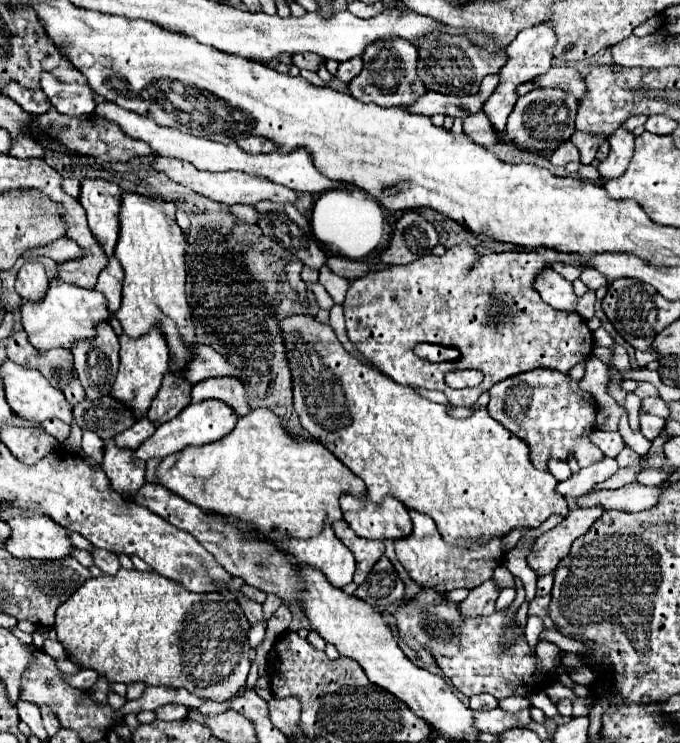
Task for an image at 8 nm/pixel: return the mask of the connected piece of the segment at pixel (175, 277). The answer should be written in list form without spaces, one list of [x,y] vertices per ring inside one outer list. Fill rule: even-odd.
[[[122,192],[120,198],[120,236],[114,250],[114,256],[122,264],[126,278],[124,278],[124,292],[122,292],[122,306],[116,312],[116,318],[120,320],[124,332],[132,338],[138,338],[140,334],[148,332],[152,324],[158,324],[166,336],[166,342],[170,346],[170,358],[176,362],[176,368],[184,368],[188,362],[188,356],[192,356],[192,346],[196,342],[194,336],[194,324],[190,320],[190,308],[184,294],[184,282],[186,282],[186,270],[184,270],[184,254],[186,254],[186,238],[176,224],[174,218],[174,202],[150,198],[142,194]]]

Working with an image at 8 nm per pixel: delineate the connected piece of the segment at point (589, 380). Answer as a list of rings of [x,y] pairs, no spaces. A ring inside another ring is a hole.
[[[590,356],[586,360],[586,376],[582,378],[582,388],[586,388],[586,392],[590,392],[590,394],[598,394],[598,398],[600,398],[602,392],[606,392],[608,380],[610,380],[608,366],[602,360],[598,360],[596,356]]]

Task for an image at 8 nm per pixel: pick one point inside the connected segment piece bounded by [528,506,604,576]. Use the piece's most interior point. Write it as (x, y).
(552, 546)

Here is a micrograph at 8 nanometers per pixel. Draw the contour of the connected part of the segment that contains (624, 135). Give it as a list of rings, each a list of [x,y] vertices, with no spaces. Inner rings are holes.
[[[620,126],[620,128],[616,128],[616,132],[612,132],[608,142],[610,142],[610,154],[598,166],[600,176],[606,180],[622,176],[624,170],[628,168],[628,162],[634,152],[634,134],[628,132],[624,126]]]

